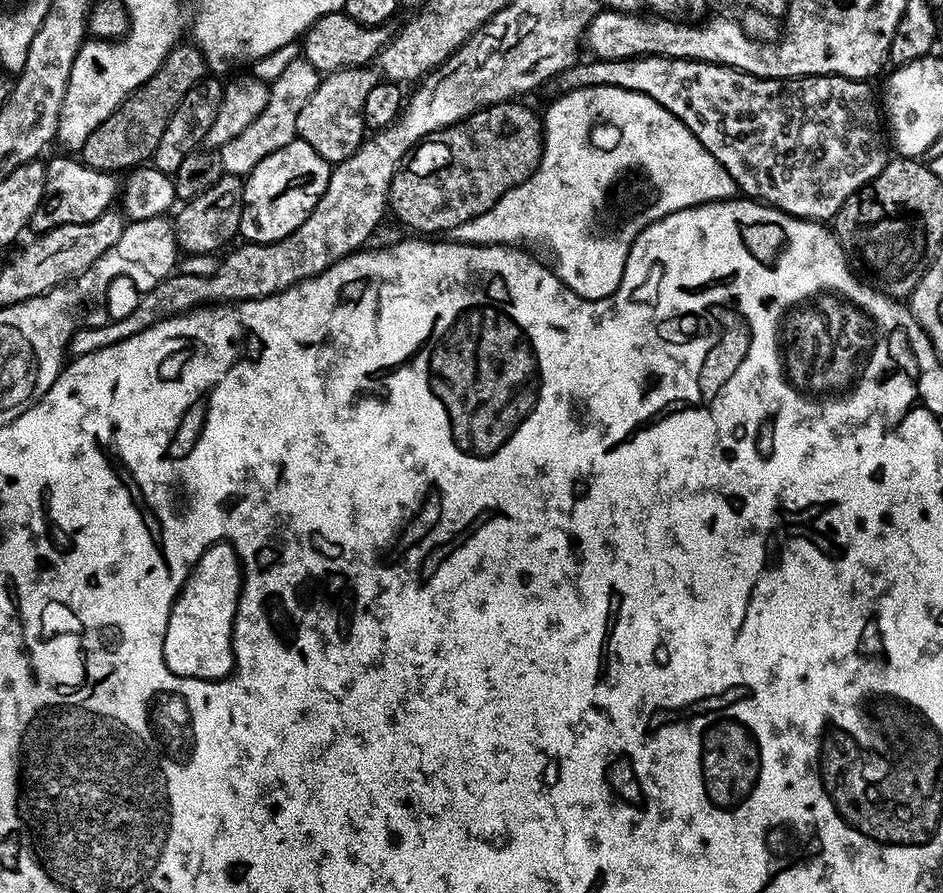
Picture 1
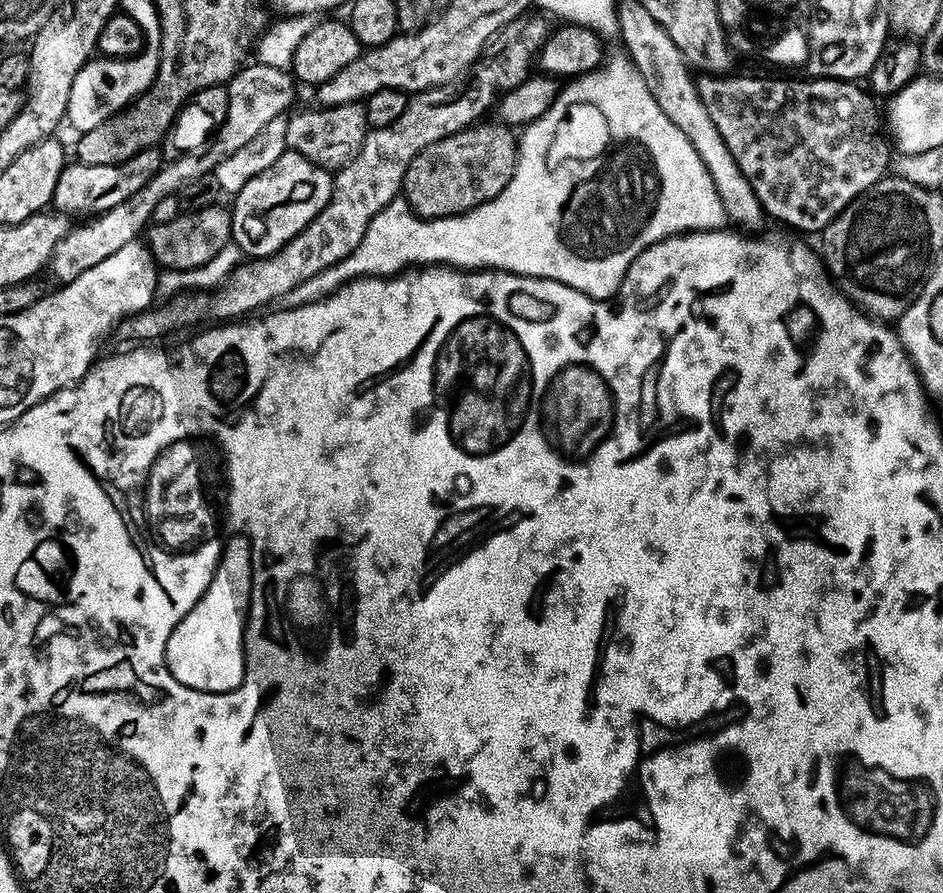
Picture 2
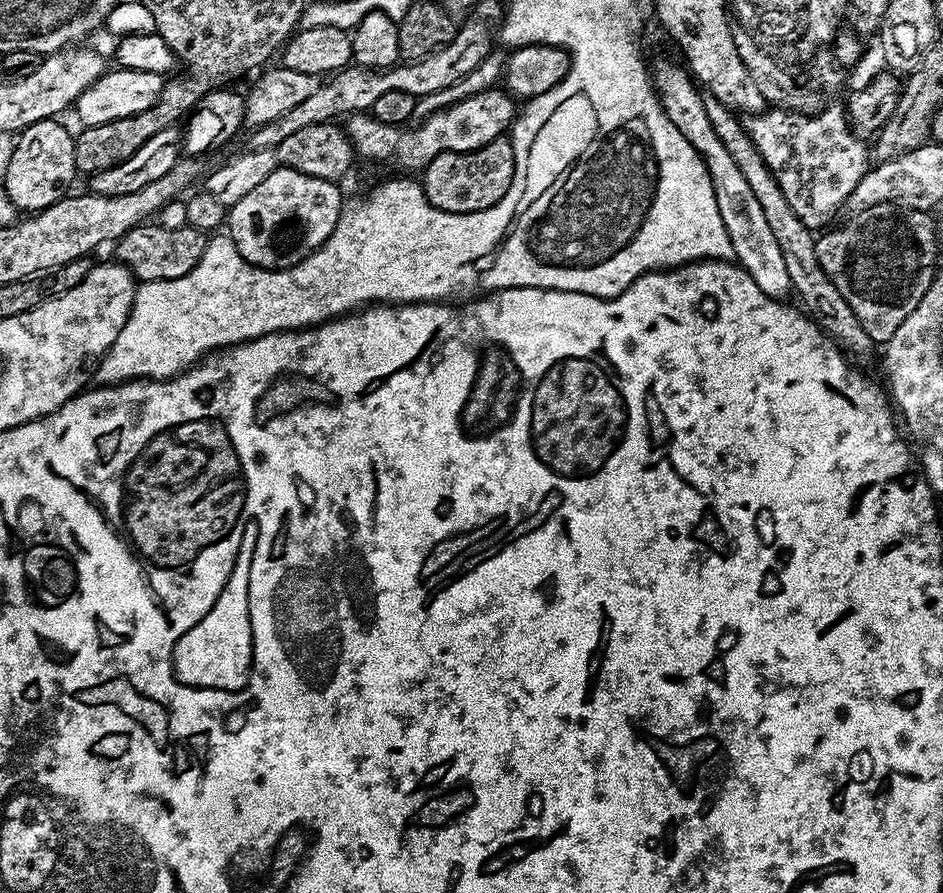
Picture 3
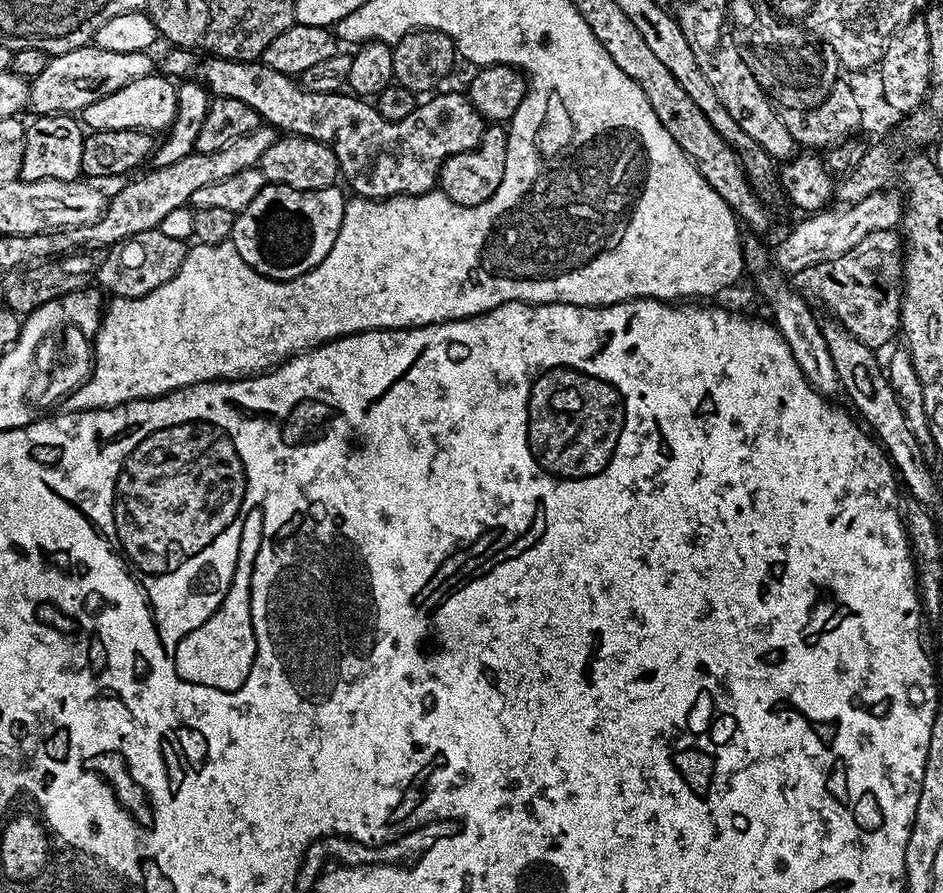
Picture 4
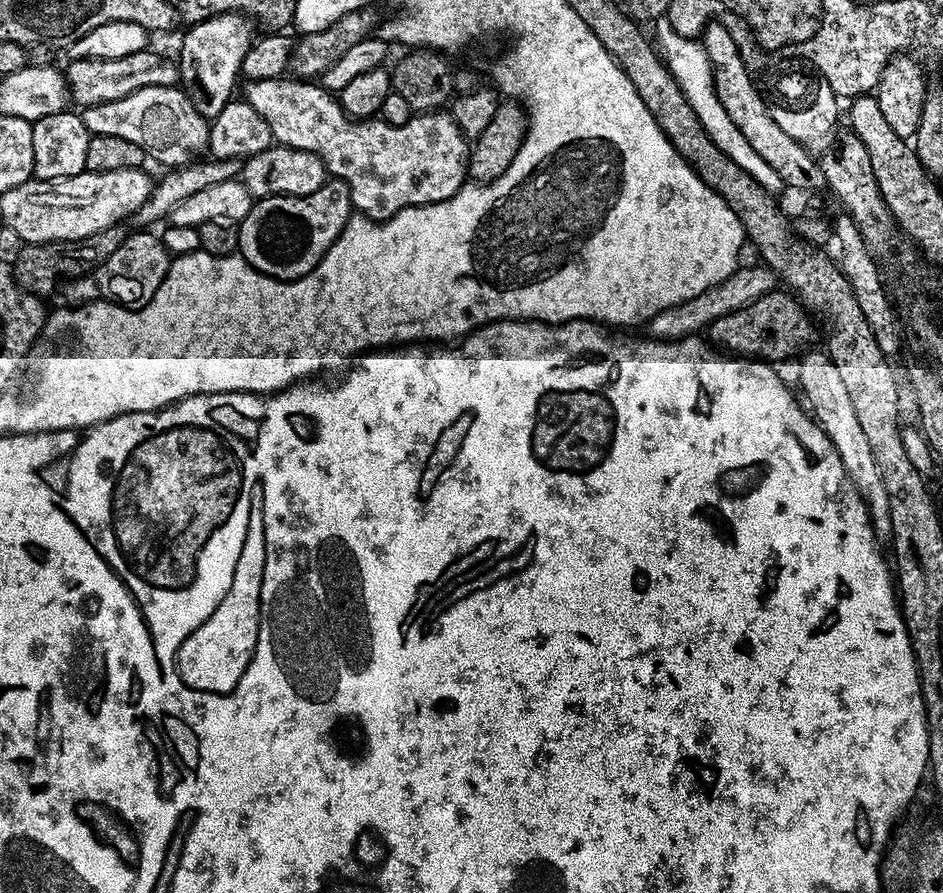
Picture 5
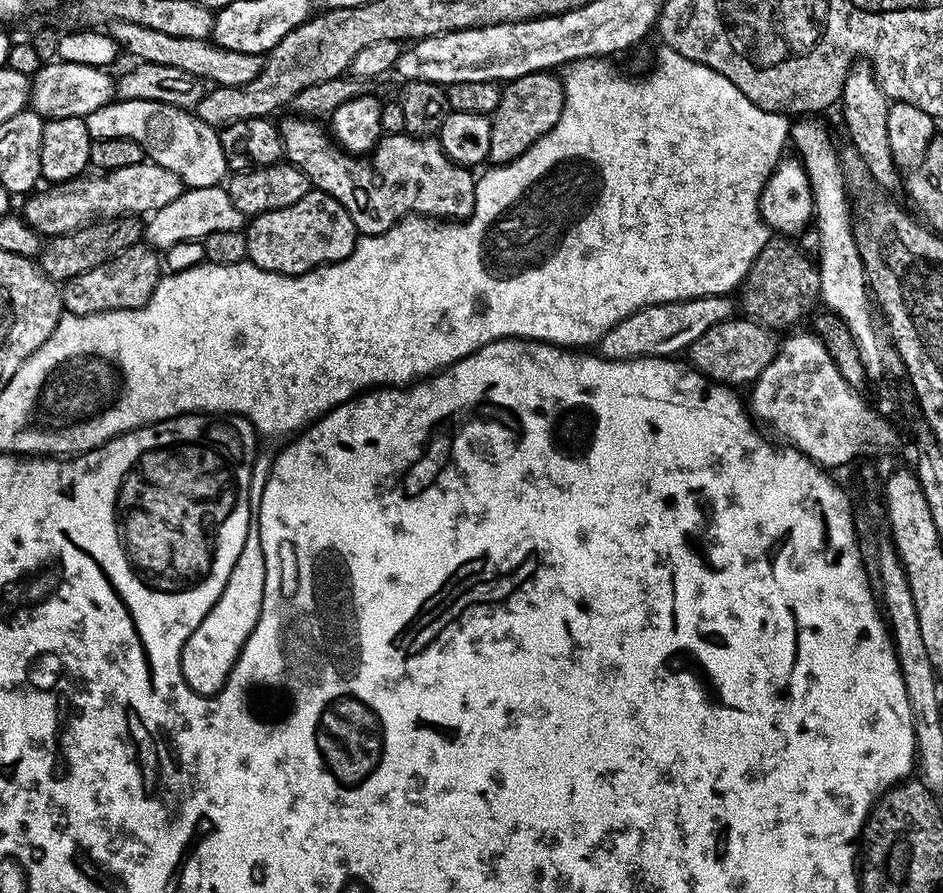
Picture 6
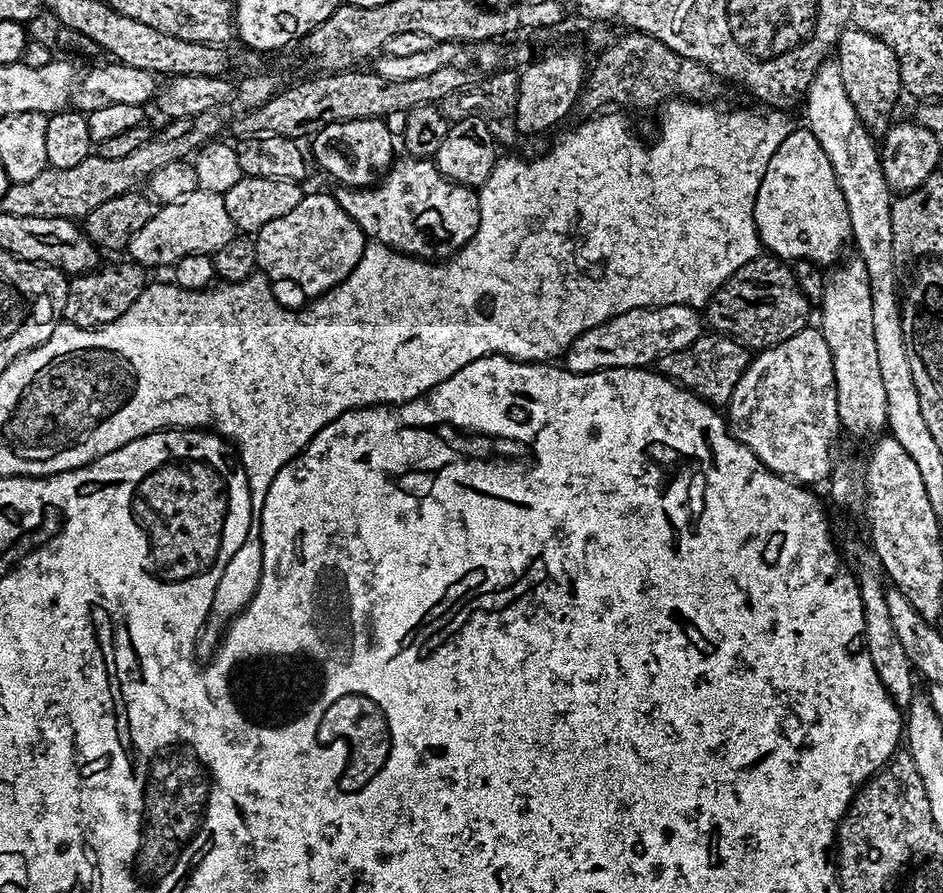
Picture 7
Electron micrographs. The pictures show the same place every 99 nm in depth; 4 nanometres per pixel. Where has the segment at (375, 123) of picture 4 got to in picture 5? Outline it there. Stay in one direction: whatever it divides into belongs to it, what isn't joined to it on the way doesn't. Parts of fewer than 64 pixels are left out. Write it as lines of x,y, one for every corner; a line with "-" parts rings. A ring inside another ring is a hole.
304,78
250,80
243,88
243,99
266,118
273,141
315,154
323,162
329,177
341,180
347,186
353,209
369,220
389,220
403,208
449,200
466,183
470,144
454,122
451,111
421,112
413,114
406,126
390,126
379,118
358,120
347,116
335,95
329,94
319,83

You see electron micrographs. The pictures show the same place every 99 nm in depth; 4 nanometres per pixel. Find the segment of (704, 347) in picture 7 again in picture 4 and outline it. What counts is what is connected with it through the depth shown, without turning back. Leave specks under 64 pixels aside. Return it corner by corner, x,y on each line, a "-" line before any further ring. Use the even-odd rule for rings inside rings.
884,229
882,231
872,231
862,240
858,242
858,246
852,247
842,254
839,258
834,259
830,262
819,263
817,266
806,267
805,270
793,273
789,277
789,285
791,289
797,294
801,295
804,300
807,300
810,304
816,303
816,301
824,304
831,312
829,312
839,323
843,325
848,332
854,334
864,344
870,346
874,350
881,350
895,335
897,337
898,329
900,325
900,308
903,300
902,280
903,277
903,253
904,253
904,242
901,235
895,229

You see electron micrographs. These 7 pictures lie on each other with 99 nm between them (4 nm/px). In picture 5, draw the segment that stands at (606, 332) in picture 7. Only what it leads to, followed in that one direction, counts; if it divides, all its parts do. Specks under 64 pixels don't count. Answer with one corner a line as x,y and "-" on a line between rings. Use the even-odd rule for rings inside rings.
759,266
760,268
744,268
737,267
736,271
730,274
730,278
726,278
722,282
718,282
714,286
710,286
710,290
702,290
702,294
698,294
694,298
690,298
686,302
682,302
678,306
670,306
666,310
662,310
646,325
647,335
653,340
685,340
687,336
696,336
703,333
718,318
722,318
722,314
730,314
734,310
742,310
742,306
750,306
752,302
757,302
762,295
773,291
777,287
778,280
771,268
767,266

